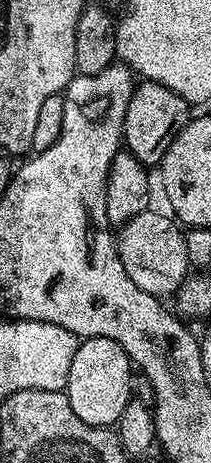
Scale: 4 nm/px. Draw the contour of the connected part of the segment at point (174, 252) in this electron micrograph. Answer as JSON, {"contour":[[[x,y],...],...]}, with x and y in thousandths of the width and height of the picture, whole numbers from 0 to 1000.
{"contour":[[[730,456],[645,462],[645,471],[573,486],[550,510],[559,546],[569,566],[588,566],[588,583],[607,583],[607,600],[626,600],[664,626],[754,644],[820,641],[848,618],[886,605],[910,572],[867,495],[782,456]]]}

